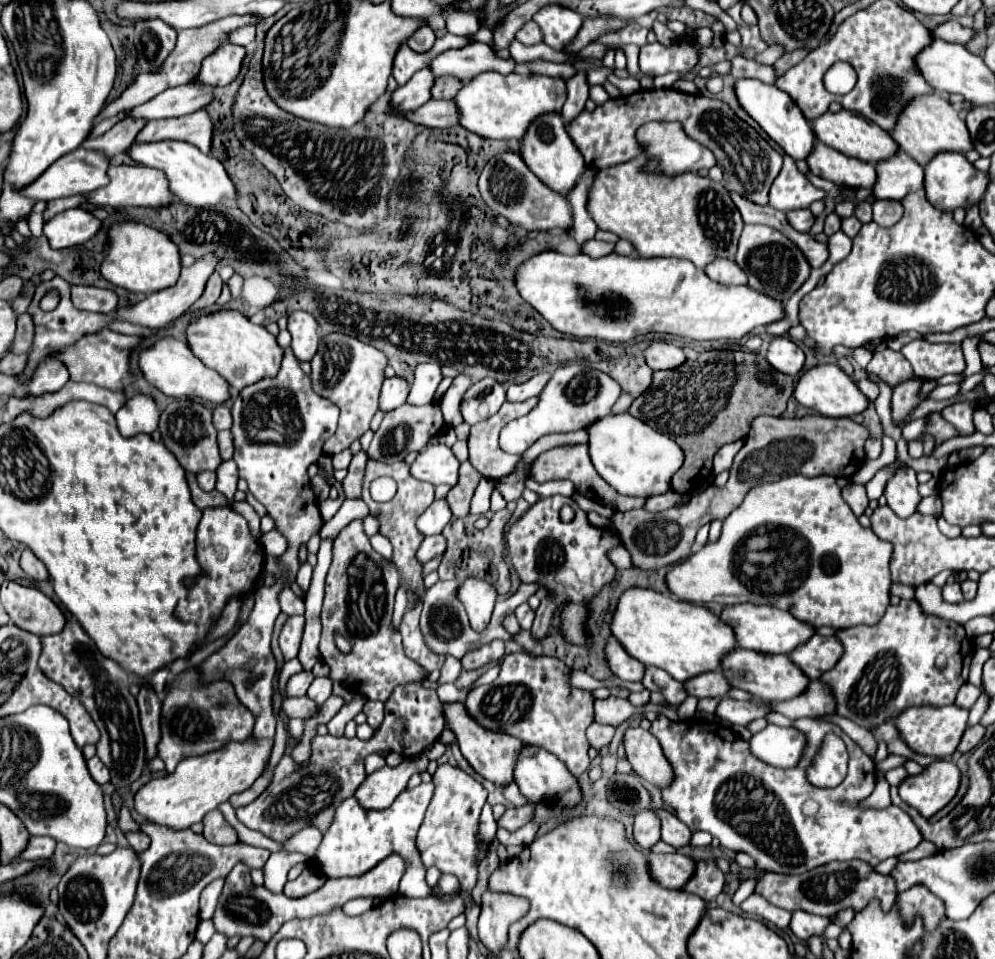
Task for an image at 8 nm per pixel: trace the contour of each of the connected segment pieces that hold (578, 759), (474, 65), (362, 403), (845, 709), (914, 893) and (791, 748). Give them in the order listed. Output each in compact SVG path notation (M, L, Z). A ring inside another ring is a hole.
M524 651L506 655L502 671L492 685L474 687L464 707L470 717L484 729L496 733L510 733L526 745L542 747L554 753L566 767L580 777L590 767L586 727L592 723L592 695L590 691L572 689L568 685L568 667L556 657L532 657Z
M472 43L462 49L450 49L440 53L430 71L434 77L456 77L468 81L484 71L498 71L502 75L514 71L514 59L500 59L486 43Z
M330 333L320 341L318 353L312 359L310 379L312 379L314 391L322 393L322 397L328 397L340 409L338 429L324 445L326 455L340 453L342 449L350 447L354 439L362 437L370 429L370 421L374 413L378 411L378 397L380 397L382 381L384 381L384 367L386 367L386 357L372 345L366 345L354 337Z
M902 599L898 605L890 605L876 625L848 627L838 631L836 635L844 645L844 655L838 665L834 665L834 669L826 671L820 677L820 683L824 683L832 691L832 697L836 701L836 713L864 729L894 721L910 707L954 705L958 689L968 681L966 657L970 655L970 651L974 651L974 645L972 641L968 641L964 627L954 621L924 615L914 599Z
M914 885L908 891L898 893L896 905L902 921L906 925L914 925L916 919L922 919L922 925L928 933L936 931L940 921L946 917L946 907L940 897L936 897L928 887Z
M768 723L766 729L750 737L750 751L760 761L778 767L792 769L800 763L806 749L806 735L792 727L778 727Z

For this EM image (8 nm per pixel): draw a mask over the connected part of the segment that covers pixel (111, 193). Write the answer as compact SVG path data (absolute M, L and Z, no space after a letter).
M112 165L108 169L108 177L110 183L106 187L84 195L90 205L120 209L120 207L162 207L172 203L170 189L166 185L166 175L158 169L150 169L144 165L118 165L118 167Z

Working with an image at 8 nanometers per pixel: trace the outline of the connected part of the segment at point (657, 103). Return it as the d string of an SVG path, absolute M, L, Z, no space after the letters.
M650 89L638 91L628 97L616 97L606 101L604 105L596 107L592 113L582 111L570 123L566 123L566 133L578 145L584 161L588 167L614 167L634 159L640 153L640 145L634 137L636 129L648 121L680 121L694 141L706 145L716 161L718 167L724 171L724 179L730 183L730 189L742 193L746 199L766 205L768 203L768 189L776 175L782 169L782 155L770 147L770 143L746 121L742 121L728 103L704 95L690 95L676 89Z

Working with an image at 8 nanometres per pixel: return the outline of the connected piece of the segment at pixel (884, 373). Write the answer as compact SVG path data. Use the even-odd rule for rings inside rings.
M882 349L874 353L874 359L870 361L870 365L866 367L866 371L876 373L880 379L884 379L890 387L896 385L898 381L904 381L906 377L910 377L912 369L910 369L910 361L906 361L906 357L900 351L892 351L892 349Z

